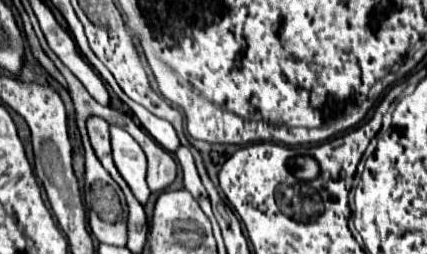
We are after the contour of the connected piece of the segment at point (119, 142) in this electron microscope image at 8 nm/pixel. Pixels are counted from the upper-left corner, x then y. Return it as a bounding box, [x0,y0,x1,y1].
[111,125,151,205]

